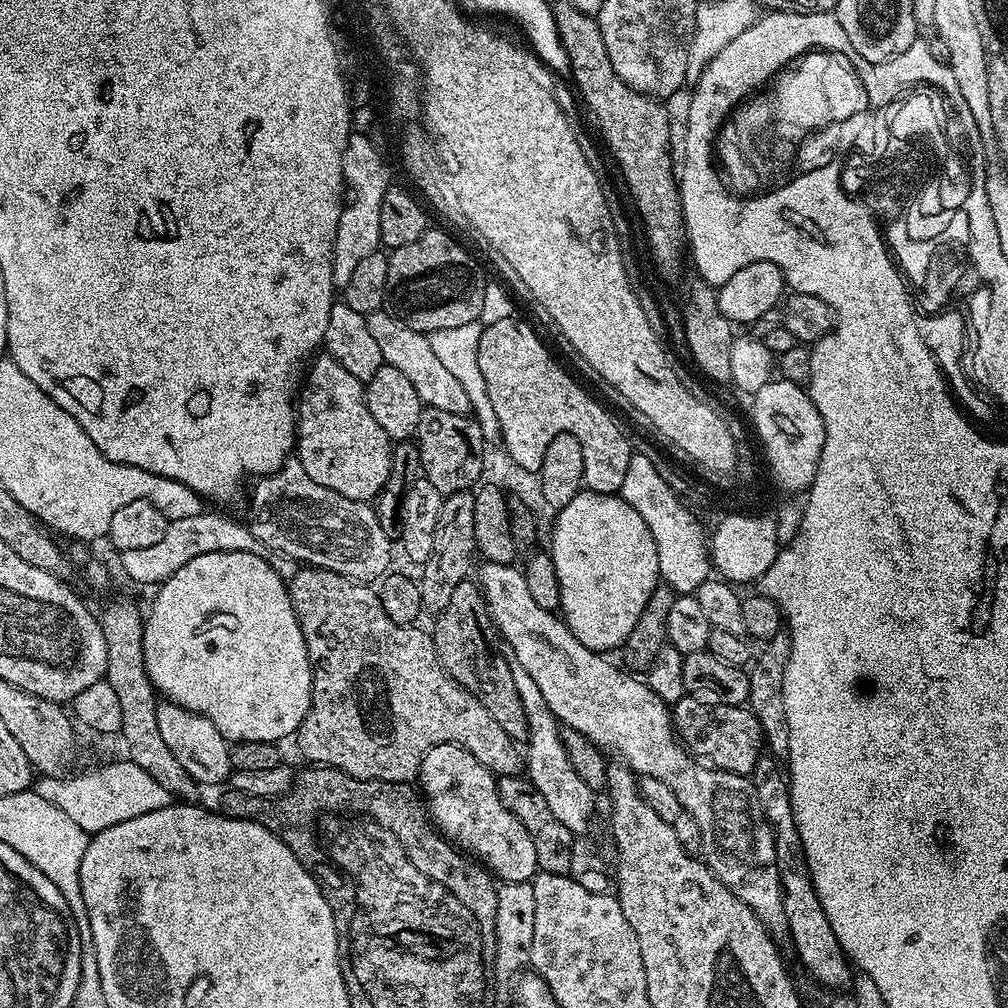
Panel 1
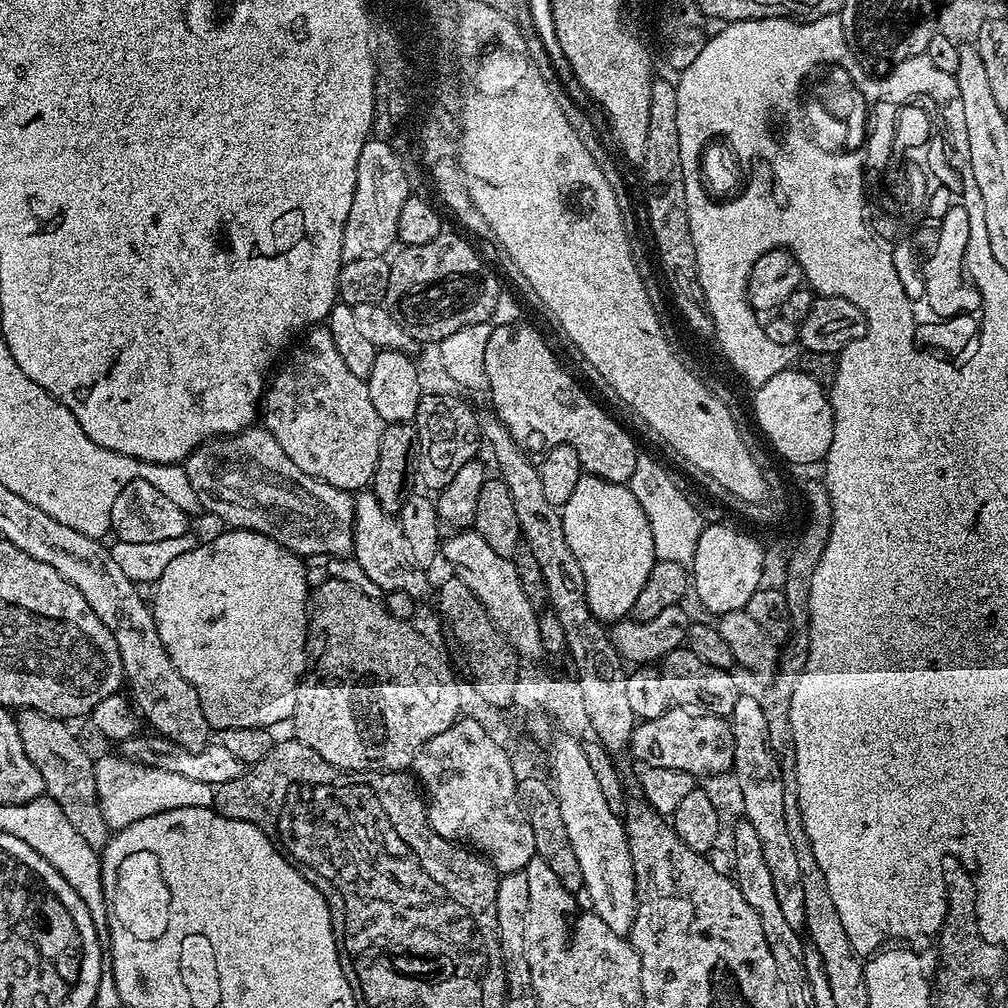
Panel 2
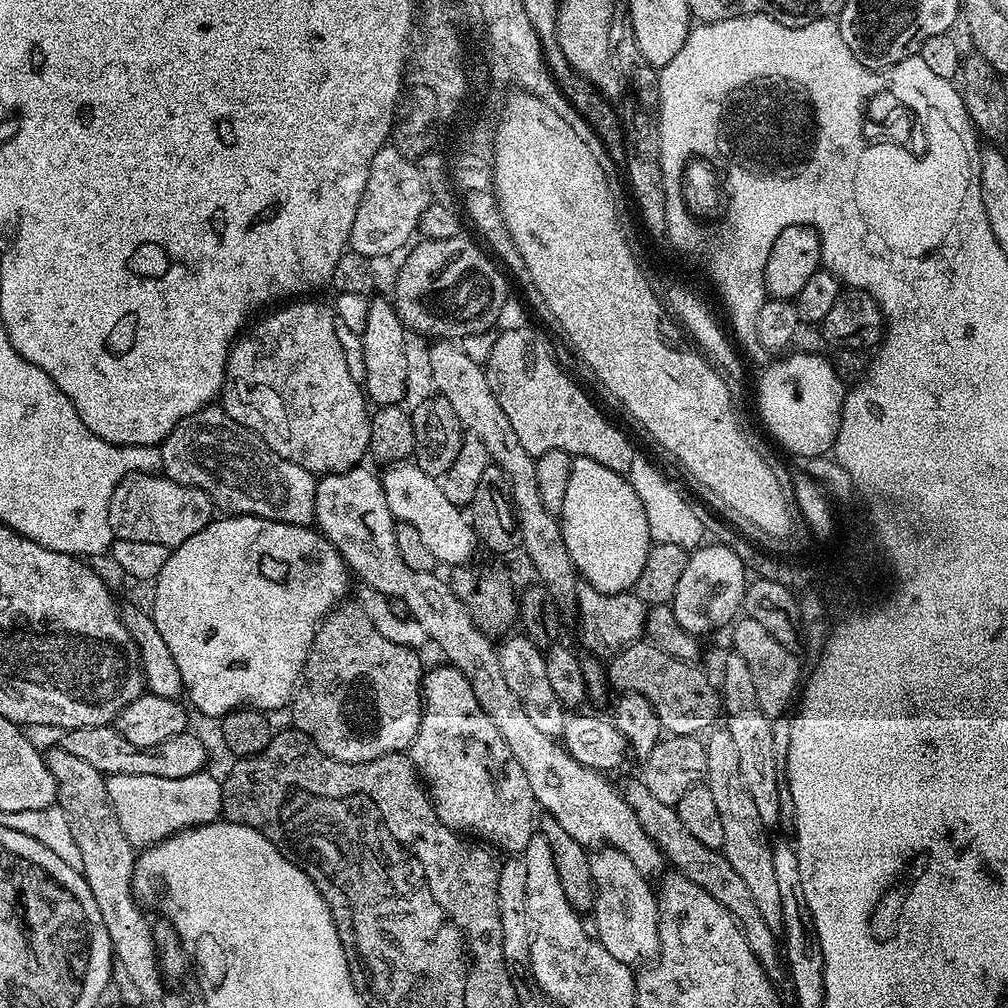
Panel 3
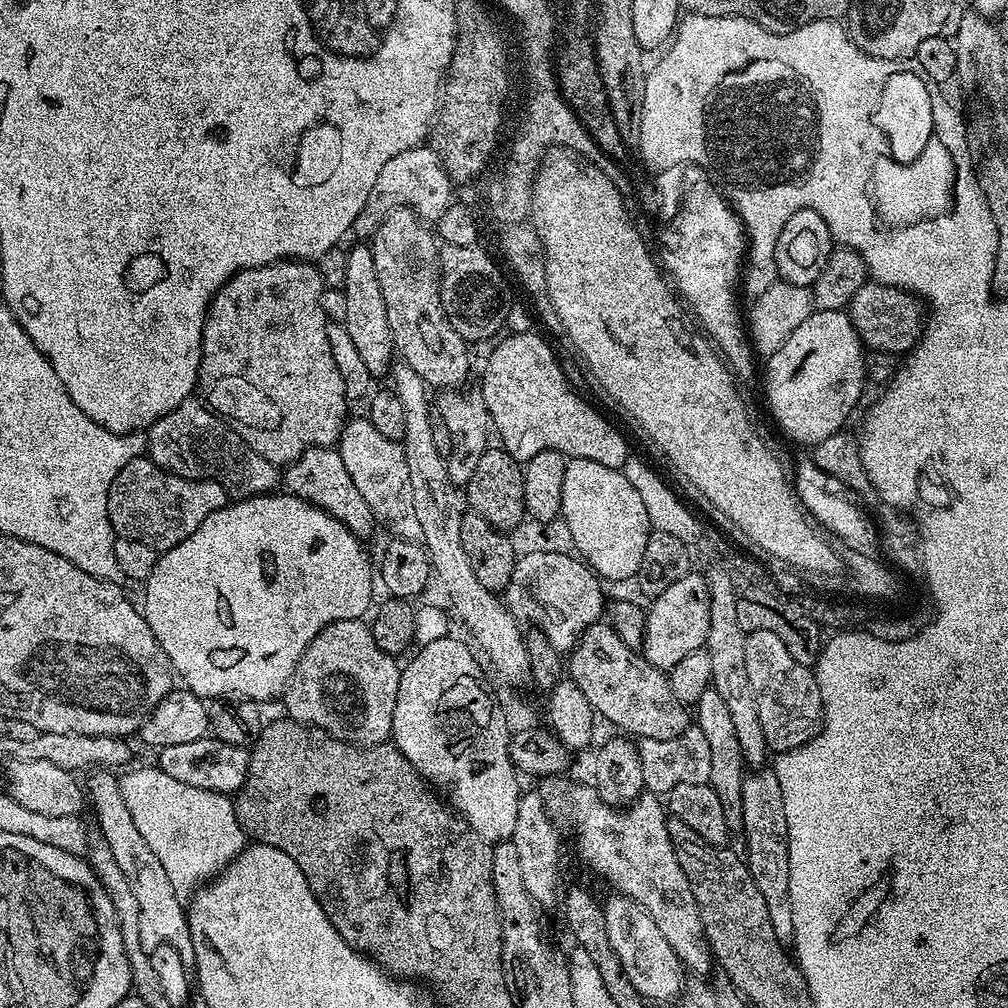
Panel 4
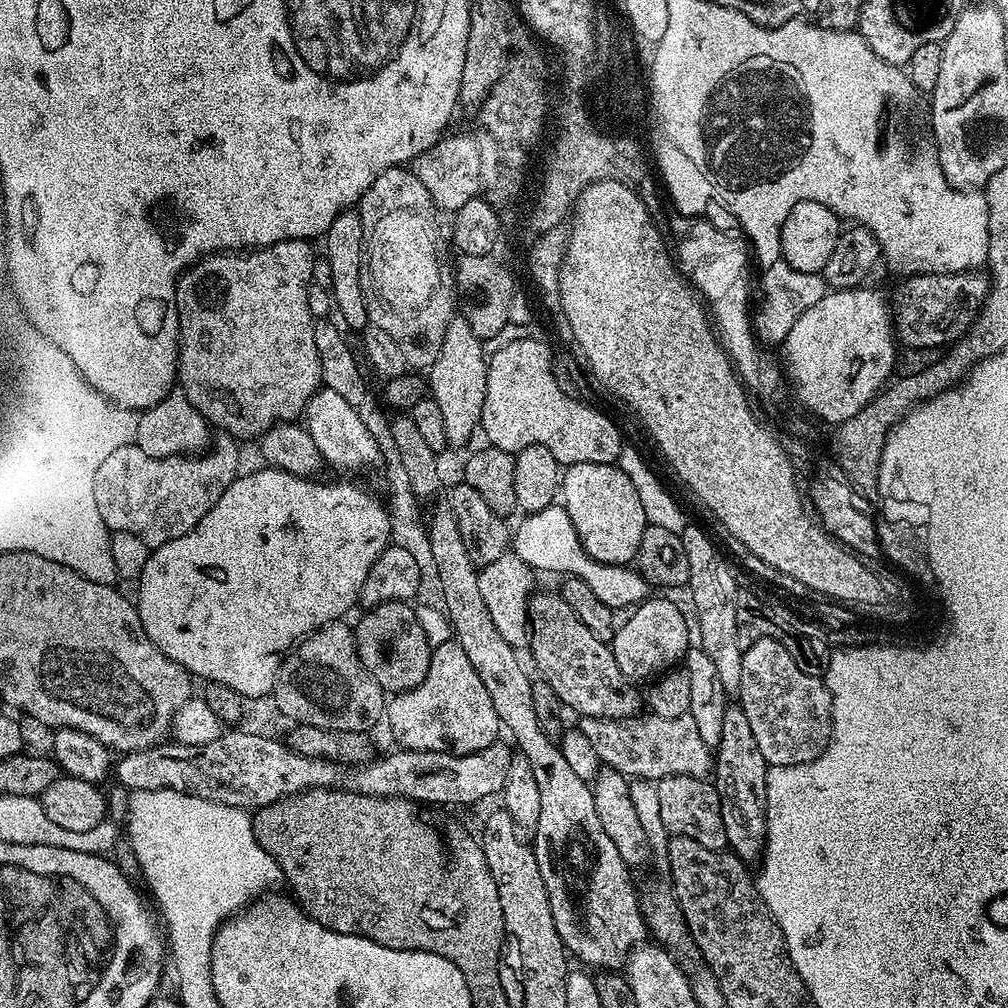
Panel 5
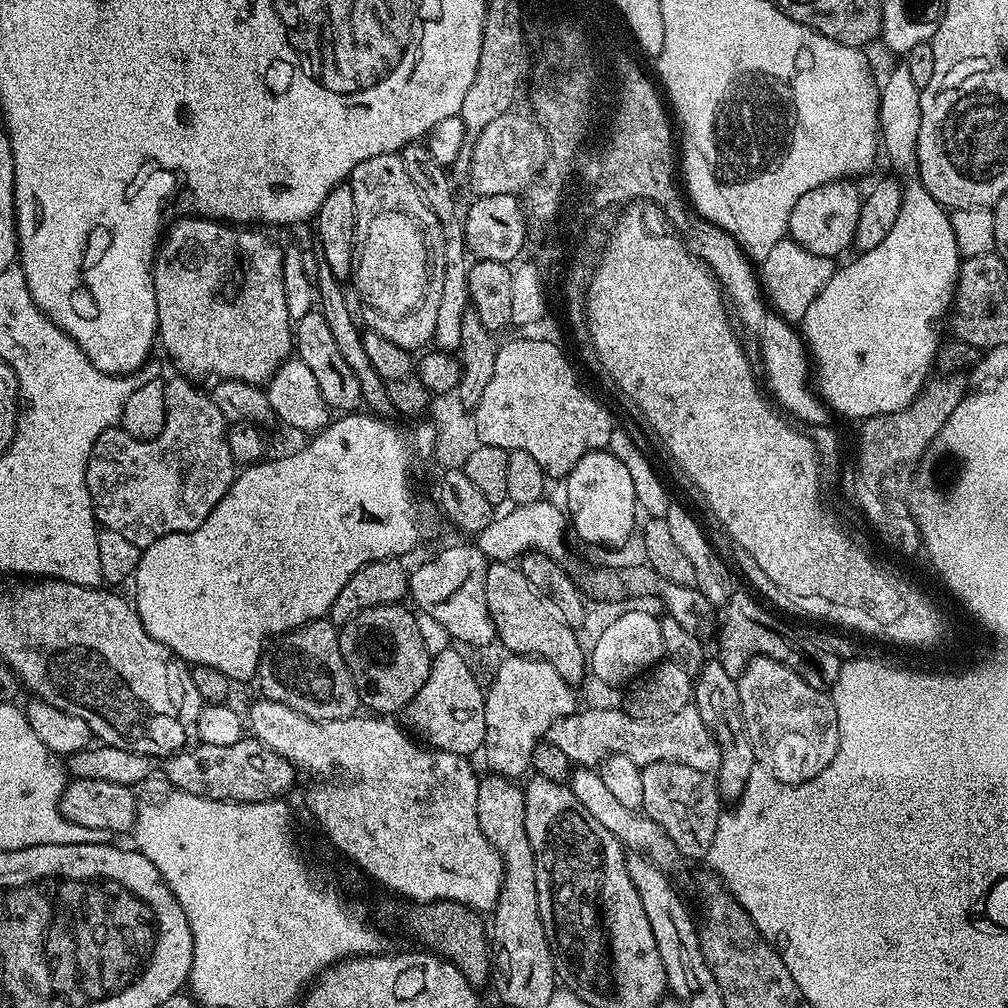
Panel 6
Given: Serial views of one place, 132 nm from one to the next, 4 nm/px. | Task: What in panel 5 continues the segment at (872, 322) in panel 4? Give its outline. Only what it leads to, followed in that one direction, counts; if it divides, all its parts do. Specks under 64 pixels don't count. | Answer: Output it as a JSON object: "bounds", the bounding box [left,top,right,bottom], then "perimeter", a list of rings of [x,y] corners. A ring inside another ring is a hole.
{"bounds":[890,270,988,348],"perimeter":[[[969,270],[967,272],[922,272],[909,275],[900,284],[900,289],[890,296],[890,311],[894,336],[904,348],[938,348],[951,346],[960,337],[965,336],[988,294],[988,273],[984,270]]]}

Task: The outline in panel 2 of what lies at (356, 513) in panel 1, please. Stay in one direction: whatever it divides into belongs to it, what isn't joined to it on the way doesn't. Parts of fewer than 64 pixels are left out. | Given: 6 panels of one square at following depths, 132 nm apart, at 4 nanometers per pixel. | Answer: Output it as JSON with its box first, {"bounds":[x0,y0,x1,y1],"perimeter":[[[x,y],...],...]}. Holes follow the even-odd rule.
{"bounds":[182,426,353,558],"perimeter":[[[263,426],[246,428],[235,436],[209,438],[182,463],[194,494],[198,494],[201,509],[217,516],[229,529],[241,528],[262,534],[301,558],[344,558],[351,553],[353,497],[316,476],[298,470],[298,466],[286,458],[286,450],[278,446],[276,439]]]}

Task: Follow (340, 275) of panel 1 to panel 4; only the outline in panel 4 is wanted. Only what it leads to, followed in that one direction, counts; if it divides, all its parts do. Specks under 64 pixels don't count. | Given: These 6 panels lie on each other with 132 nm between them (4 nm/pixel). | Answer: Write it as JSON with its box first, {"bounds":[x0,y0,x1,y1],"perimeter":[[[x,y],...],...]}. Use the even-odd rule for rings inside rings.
{"bounds":[354,148,448,238],"perimeter":[[[413,148],[403,150],[403,156],[397,156],[384,171],[378,174],[379,184],[370,194],[362,214],[358,214],[354,225],[355,235],[360,238],[371,238],[376,233],[376,227],[393,212],[395,208],[411,208],[417,216],[436,216],[436,213],[444,206],[448,196],[448,185],[443,172],[440,172],[436,157],[428,155],[428,152],[415,152]]]}

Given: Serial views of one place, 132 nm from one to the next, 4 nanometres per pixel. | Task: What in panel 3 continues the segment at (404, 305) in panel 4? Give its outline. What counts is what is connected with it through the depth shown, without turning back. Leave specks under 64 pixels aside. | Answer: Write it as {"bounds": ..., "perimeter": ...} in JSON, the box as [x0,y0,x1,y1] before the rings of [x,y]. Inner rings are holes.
{"bounds":[428,342,578,610],"perimeter":[[[436,342],[428,349],[431,380],[443,403],[454,410],[461,425],[470,430],[486,446],[488,459],[506,474],[510,482],[512,505],[516,511],[516,522],[520,526],[520,548],[528,555],[532,568],[536,571],[535,579],[543,584],[559,604],[561,609],[568,610],[575,605],[578,587],[578,573],[570,554],[566,550],[566,542],[562,538],[560,521],[546,506],[542,506],[542,497],[538,494],[538,470],[536,457],[531,456],[518,439],[514,426],[510,426],[510,418],[498,406],[498,398],[494,398],[494,390],[490,390],[488,373],[478,362],[474,362],[463,347],[456,342]]]}

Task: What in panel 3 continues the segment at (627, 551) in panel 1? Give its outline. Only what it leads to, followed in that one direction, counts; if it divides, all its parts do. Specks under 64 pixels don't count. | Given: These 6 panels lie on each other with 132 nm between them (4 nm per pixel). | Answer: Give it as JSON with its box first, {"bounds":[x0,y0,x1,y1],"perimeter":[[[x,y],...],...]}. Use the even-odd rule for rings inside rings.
{"bounds":[558,457,654,594],"perimeter":[[[575,457],[558,519],[566,550],[583,583],[606,594],[635,589],[654,541],[650,526],[646,526],[646,510],[642,510],[642,501],[634,494],[627,475],[606,470],[594,458]]]}

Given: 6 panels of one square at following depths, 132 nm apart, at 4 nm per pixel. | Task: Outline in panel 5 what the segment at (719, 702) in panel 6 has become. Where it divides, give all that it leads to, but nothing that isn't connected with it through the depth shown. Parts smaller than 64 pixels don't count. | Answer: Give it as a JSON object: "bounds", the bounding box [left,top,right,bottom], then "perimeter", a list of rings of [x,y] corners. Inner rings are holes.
{"bounds":[714,706,769,862],"perimeter":[[[738,706],[728,707],[722,718],[722,738],[714,749],[714,783],[720,795],[722,826],[726,826],[728,848],[745,862],[759,861],[764,850],[764,803],[769,767],[758,750],[758,742],[754,742],[746,714]]]}

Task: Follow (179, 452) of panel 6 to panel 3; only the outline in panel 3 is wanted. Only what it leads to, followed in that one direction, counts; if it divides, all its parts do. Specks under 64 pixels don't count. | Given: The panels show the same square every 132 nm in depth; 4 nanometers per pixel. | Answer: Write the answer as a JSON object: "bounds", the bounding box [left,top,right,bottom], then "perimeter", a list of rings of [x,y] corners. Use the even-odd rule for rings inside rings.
{"bounds":[108,472,214,549],"perimeter":[[[128,472],[110,494],[108,521],[113,537],[130,542],[158,542],[168,549],[178,547],[186,538],[194,538],[214,519],[212,500],[202,490],[182,486],[163,474]]]}

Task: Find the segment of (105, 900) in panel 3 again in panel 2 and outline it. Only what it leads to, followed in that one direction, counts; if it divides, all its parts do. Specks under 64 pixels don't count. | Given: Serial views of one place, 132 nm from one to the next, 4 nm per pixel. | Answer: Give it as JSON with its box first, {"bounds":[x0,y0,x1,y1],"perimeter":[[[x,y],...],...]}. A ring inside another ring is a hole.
{"bounds":[14,708,110,849],"perimeter":[[[29,708],[19,709],[14,716],[18,728],[18,738],[22,738],[22,750],[26,750],[26,758],[34,762],[38,774],[42,774],[42,782],[47,796],[58,806],[62,806],[62,814],[70,818],[70,826],[86,838],[92,848],[103,849],[110,835],[108,823],[102,818],[102,810],[96,801],[96,783],[94,782],[94,760],[82,745],[76,741],[69,725],[53,716],[42,714]]]}

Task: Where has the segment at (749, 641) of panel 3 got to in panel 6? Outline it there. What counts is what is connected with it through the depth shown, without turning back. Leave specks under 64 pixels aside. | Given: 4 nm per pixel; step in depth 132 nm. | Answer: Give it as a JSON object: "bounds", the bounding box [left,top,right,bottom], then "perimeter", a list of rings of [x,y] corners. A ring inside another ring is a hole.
{"bounds":[736,656,840,784],"perimeter":[[[769,656],[754,657],[741,670],[736,685],[740,699],[740,713],[744,719],[744,726],[748,729],[748,736],[752,739],[752,749],[759,767],[765,768],[783,784],[801,784],[822,774],[822,770],[830,766],[840,745],[840,735],[838,714],[827,691],[810,686],[794,670]]]}

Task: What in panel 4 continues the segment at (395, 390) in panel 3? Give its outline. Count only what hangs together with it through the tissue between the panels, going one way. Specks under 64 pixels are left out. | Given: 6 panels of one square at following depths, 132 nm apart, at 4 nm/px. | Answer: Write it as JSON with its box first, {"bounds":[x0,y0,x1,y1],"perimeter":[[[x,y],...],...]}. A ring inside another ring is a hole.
{"bounds":[342,242,394,378],"perimeter":[[[364,242],[356,243],[360,244],[347,249],[346,278],[342,289],[346,298],[343,326],[346,334],[350,334],[354,347],[358,349],[366,370],[370,370],[374,378],[387,377],[394,363],[394,345],[390,322],[386,318],[386,302],[382,299],[382,286],[378,286],[371,247]]]}

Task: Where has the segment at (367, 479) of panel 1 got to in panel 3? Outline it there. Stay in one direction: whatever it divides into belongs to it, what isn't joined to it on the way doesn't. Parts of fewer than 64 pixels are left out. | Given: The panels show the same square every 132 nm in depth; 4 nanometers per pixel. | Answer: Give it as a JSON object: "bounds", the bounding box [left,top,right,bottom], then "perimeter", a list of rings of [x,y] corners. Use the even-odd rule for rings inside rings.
{"bounds":[218,298,372,474],"perimeter":[[[316,298],[293,299],[272,310],[277,312],[261,315],[256,325],[253,323],[236,337],[228,349],[224,386],[220,389],[218,400],[226,415],[261,436],[274,454],[313,474],[345,472],[357,467],[363,461],[360,459],[369,455],[372,429],[370,404],[361,381],[355,380],[346,367],[342,342],[338,342],[335,311],[329,305],[327,308],[312,299]]]}

